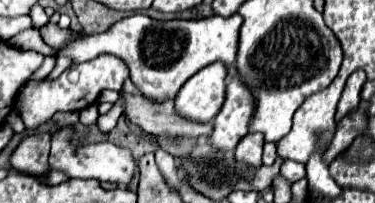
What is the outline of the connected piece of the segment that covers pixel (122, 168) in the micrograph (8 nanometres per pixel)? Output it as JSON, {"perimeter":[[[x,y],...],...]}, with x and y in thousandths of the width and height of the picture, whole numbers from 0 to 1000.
{"perimeter":[[[165,635],[139,675],[139,744],[133,744],[139,833],[171,842],[181,872],[256,882],[267,901],[304,901],[309,921],[341,921],[363,842],[363,793],[341,734],[315,724],[293,695],[240,704],[240,714],[192,714],[187,685],[192,685],[192,635]]]}

